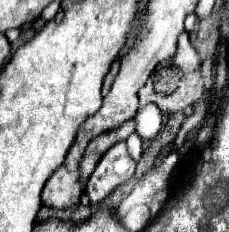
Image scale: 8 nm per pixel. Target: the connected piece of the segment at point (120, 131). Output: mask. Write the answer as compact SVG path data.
M128 119L128 121L122 123L120 127L116 127L116 129L112 129L112 131L106 131L106 133L102 133L100 137L96 137L96 139L92 139L92 141L88 143L88 149L86 149L84 159L82 159L82 163L80 163L80 179L82 179L82 183L88 181L92 169L98 165L100 157L102 157L114 143L124 141L134 129L136 129L136 121L134 121L134 119Z

